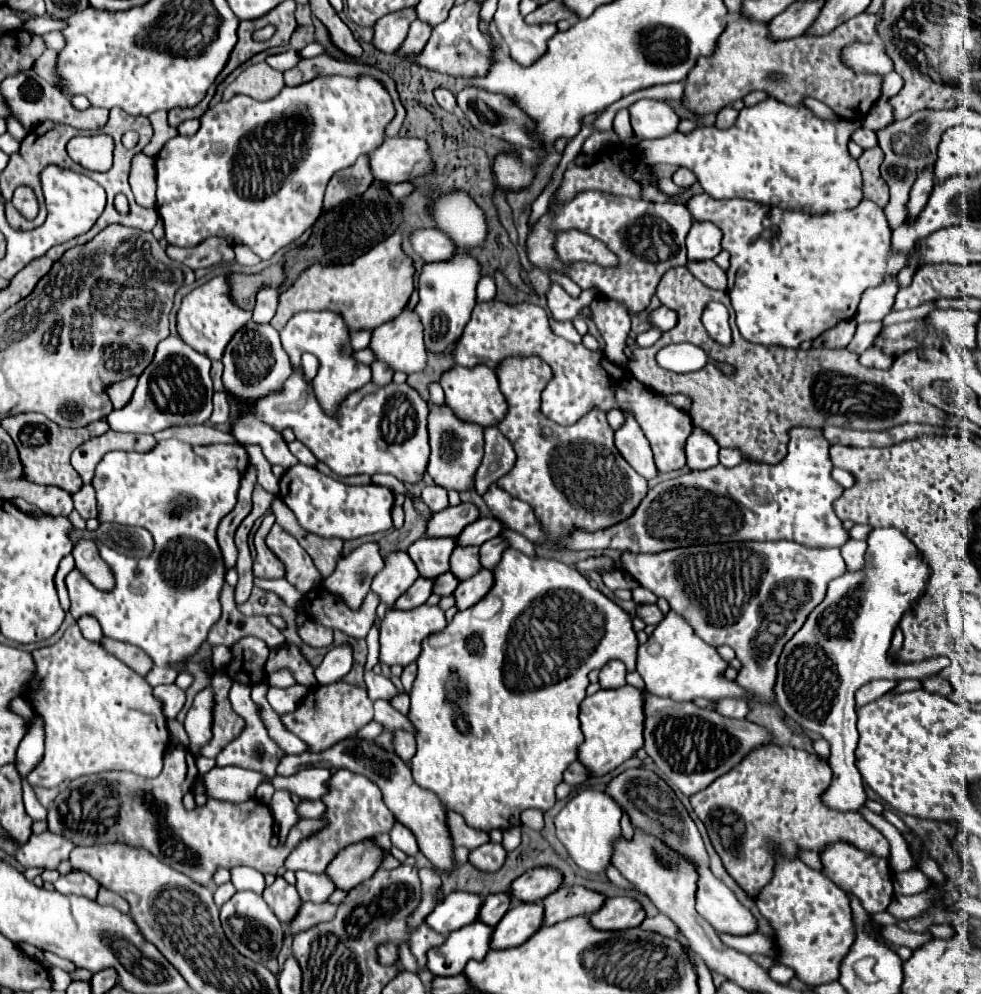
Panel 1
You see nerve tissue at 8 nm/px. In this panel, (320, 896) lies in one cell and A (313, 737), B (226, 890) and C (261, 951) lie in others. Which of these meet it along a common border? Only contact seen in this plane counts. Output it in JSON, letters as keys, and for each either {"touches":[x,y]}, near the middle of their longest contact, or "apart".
{"A":"apart","B":"apart","C":"apart"}

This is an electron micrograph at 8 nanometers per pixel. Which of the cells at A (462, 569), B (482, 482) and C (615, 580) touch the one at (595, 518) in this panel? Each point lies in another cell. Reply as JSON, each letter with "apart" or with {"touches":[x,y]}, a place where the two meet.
{"A":"apart","B":{"touches":[512,448]},"C":"apart"}

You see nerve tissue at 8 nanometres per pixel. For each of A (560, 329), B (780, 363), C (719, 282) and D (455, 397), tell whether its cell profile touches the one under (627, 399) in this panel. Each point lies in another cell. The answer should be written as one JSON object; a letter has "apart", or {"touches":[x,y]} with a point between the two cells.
{"A":{"touches":[561,336]},"B":{"touches":[644,384]},"C":"apart","D":{"touches":[476,366]}}

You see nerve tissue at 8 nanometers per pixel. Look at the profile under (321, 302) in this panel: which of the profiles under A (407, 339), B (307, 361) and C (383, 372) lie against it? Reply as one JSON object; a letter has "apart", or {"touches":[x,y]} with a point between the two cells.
{"A":{"touches":[390,319]},"B":"apart","C":"apart"}

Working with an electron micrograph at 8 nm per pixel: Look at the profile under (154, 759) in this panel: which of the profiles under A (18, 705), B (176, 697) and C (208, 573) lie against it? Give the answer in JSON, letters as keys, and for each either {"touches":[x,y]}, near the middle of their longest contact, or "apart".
{"A":{"touches":[29,703]},"B":{"touches":[161,704]},"C":{"touches":[148,682]}}

